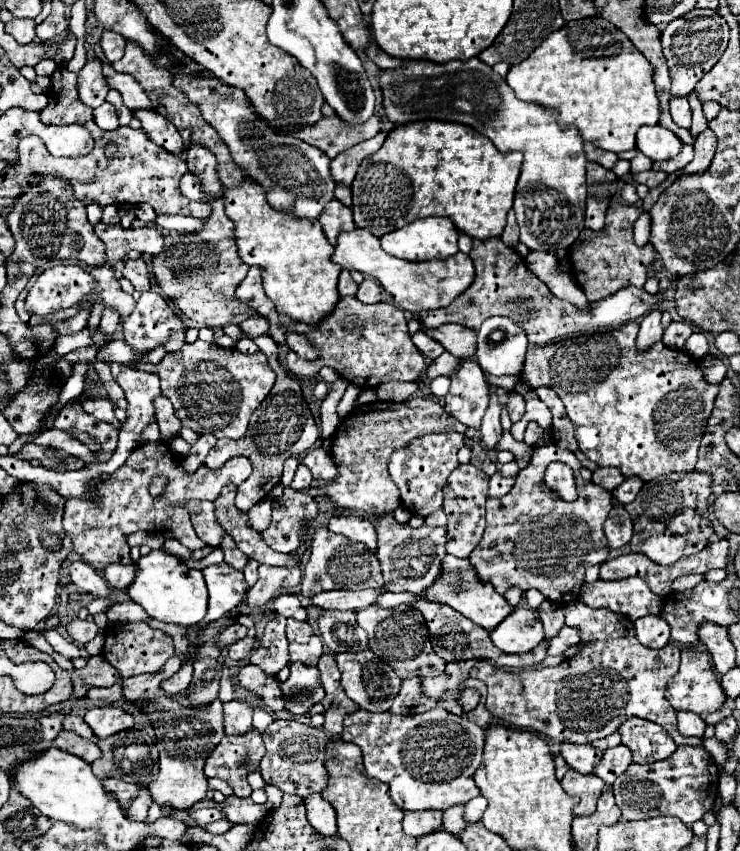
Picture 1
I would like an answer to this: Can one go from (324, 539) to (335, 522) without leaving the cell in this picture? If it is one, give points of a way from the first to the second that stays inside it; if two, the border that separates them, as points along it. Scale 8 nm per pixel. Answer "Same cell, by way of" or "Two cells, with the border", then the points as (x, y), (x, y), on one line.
Two cells, with the border (325, 524), (332, 532), (343, 534), (351, 541), (361, 542), (375, 553)

